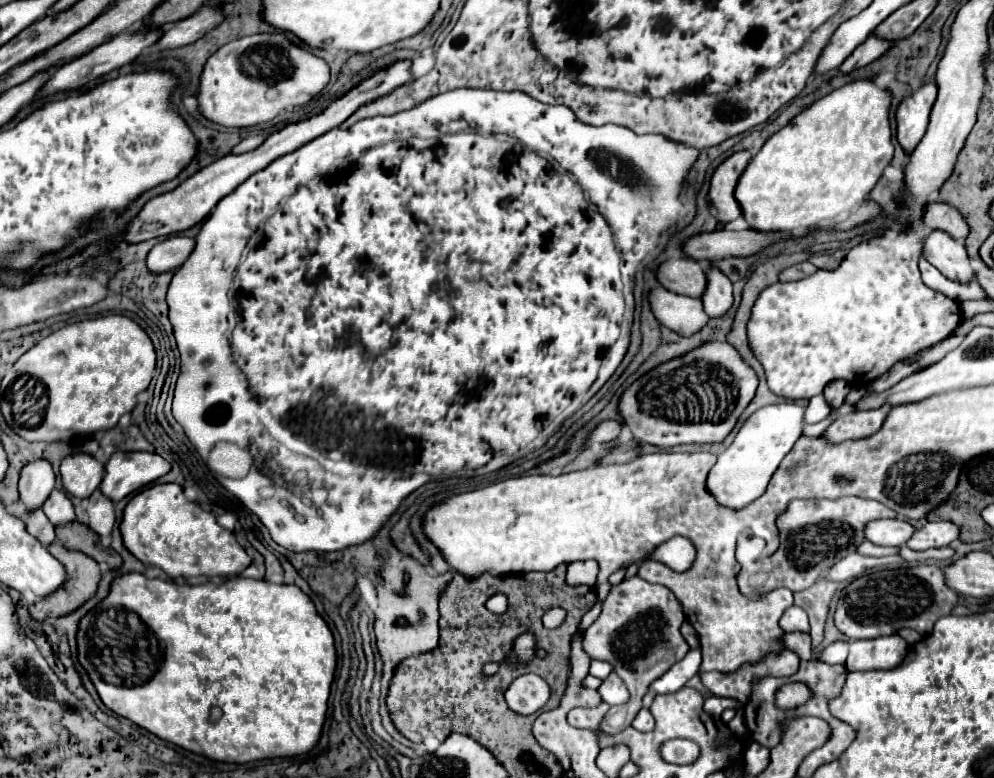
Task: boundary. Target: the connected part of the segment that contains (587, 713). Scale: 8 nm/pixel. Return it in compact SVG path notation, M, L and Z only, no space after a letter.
M600 703L600 707L596 709L572 709L568 713L568 723L572 727L582 727L582 729L592 729L598 733L598 725L600 719L604 717L604 711L608 711L610 707L606 703Z

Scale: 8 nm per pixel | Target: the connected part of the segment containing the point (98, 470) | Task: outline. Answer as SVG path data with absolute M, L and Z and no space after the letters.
M88 453L68 455L60 465L64 489L78 499L86 499L98 489L104 477L104 463Z

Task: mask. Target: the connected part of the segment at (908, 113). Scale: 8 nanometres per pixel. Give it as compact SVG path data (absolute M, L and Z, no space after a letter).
M924 83L920 89L904 97L896 109L898 143L908 155L916 149L928 129L930 109L936 101L936 91L938 89L934 83Z

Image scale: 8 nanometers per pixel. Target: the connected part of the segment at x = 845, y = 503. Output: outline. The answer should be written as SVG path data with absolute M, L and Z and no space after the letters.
M840 497L840 499L792 499L782 515L778 515L776 525L780 531L780 547L770 557L760 557L764 543L760 543L758 537L740 537L736 559L740 559L742 571L738 573L738 587L748 597L758 597L762 591L770 591L776 587L786 587L790 591L802 591L808 589L816 579L824 577L824 571L832 567L836 561L840 561L844 555L850 555L862 541L864 541L864 527L872 519L894 519L898 517L896 511L888 509L886 505L872 501L872 499L860 499L860 497Z

